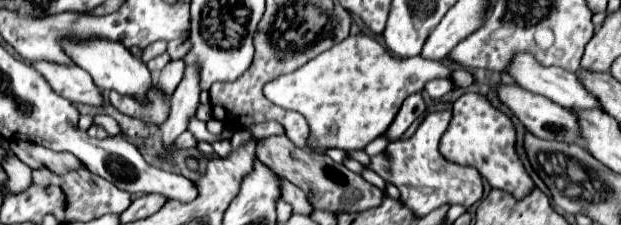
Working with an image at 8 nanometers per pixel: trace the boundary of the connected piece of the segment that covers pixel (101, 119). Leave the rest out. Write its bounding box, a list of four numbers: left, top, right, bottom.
[94,115,123,136]

